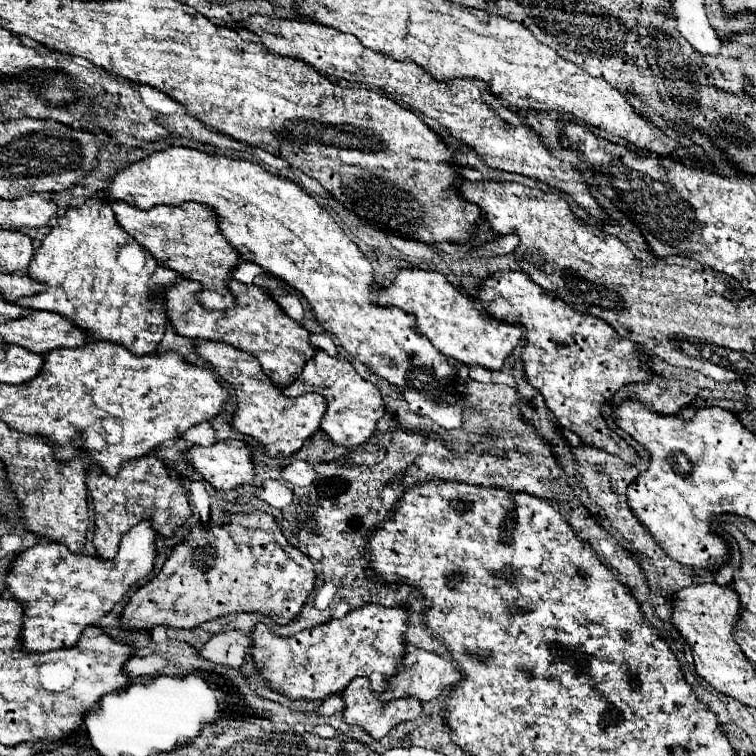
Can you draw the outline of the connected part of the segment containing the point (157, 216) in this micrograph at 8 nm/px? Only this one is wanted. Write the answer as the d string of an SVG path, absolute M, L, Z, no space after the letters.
M111 199L111 209L115 219L123 231L127 231L141 247L145 247L159 265L173 269L177 275L201 283L201 291L197 293L199 303L205 309L229 309L235 305L227 289L227 275L239 263L237 249L221 235L217 227L217 215L207 211L197 203L185 203L185 207L169 207L157 205L149 211L143 211L135 205L121 203Z

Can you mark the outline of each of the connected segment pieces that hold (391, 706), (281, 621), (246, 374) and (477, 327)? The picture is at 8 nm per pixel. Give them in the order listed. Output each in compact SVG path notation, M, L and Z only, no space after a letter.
M357 677L349 683L349 687L343 691L343 701L345 701L343 721L347 725L357 725L357 727L365 729L365 733L369 733L377 741L383 739L395 725L417 719L421 715L421 703L417 703L417 699L395 699L389 703L379 701L379 697L369 691L369 679L365 679L365 677Z
M251 511L245 515L231 517L227 525L191 527L189 537L185 537L185 543L179 543L171 551L159 575L133 593L133 597L121 611L119 625L123 631L151 631L157 625L173 629L193 629L217 617L247 611L263 613L271 617L277 625L287 625L299 615L301 607L307 603L313 585L315 585L313 561L287 543L275 517L271 517L265 511Z
M195 341L195 353L235 389L237 409L233 411L229 425L239 433L259 441L263 445L265 455L289 457L295 451L299 451L303 443L319 429L321 415L325 413L325 401L321 399L321 395L303 395L297 399L281 395L281 389L269 383L269 379L261 371L261 365L257 365L257 359L253 359L253 355L237 351L227 343Z
M403 269L395 275L389 287L379 289L373 297L379 307L401 307L415 317L415 331L425 335L437 351L445 357L461 361L465 365L481 365L485 369L501 369L503 361L519 345L523 331L515 325L495 323L481 317L473 299L461 295L443 273L425 269Z

